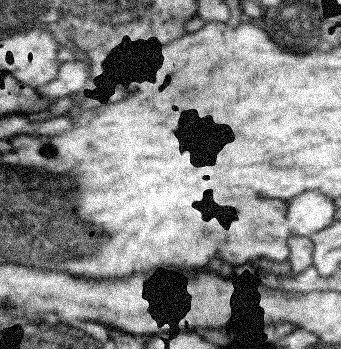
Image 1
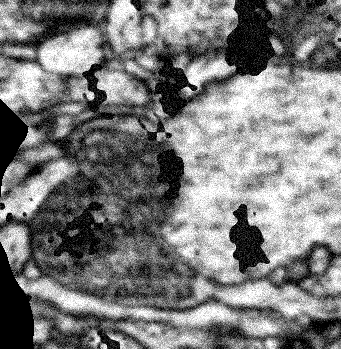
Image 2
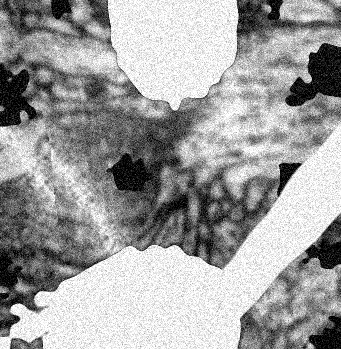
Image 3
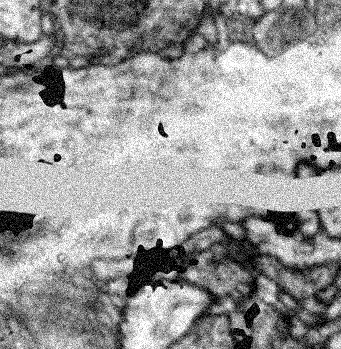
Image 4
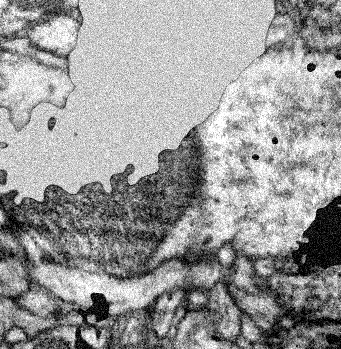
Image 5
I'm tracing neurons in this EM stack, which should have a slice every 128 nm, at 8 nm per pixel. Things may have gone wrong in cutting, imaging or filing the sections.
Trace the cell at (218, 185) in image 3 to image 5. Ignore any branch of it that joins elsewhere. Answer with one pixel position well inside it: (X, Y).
(260, 304)

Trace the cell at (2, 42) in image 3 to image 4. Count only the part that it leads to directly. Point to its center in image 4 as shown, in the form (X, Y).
(15, 12)

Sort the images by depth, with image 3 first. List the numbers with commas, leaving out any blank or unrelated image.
3, 5, 2, 1, 4

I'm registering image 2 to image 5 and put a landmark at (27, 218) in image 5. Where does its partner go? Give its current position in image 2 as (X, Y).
(75, 266)

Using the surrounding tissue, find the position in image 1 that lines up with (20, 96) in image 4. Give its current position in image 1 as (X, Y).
(46, 147)

